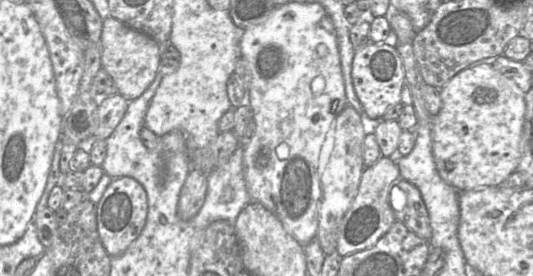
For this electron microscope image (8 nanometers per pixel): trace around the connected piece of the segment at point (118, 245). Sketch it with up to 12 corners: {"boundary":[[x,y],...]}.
{"boundary":[[115,178],[96,206],[100,240],[119,256],[147,217],[143,186]]}

